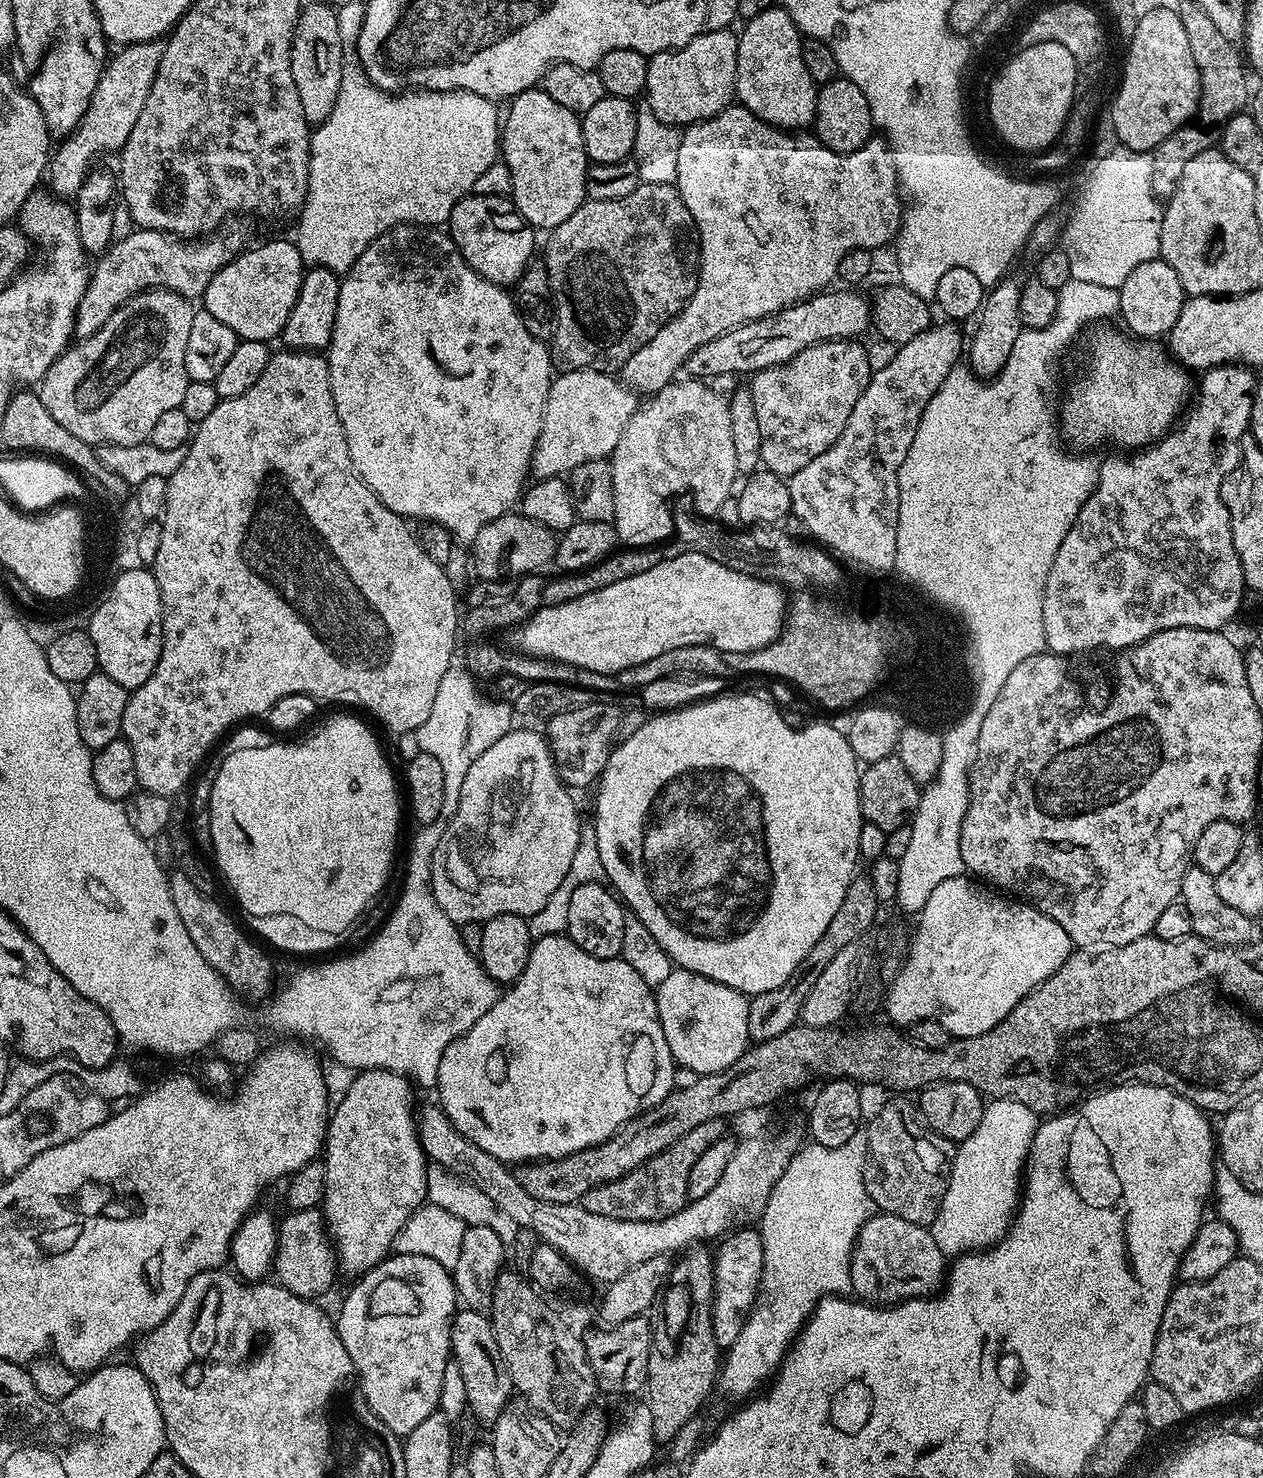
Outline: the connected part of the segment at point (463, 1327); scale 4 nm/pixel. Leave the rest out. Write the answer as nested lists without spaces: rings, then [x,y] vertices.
[[[464,1306],[457,1311],[455,1318],[452,1320],[452,1354],[451,1359],[462,1370],[462,1382],[466,1382],[466,1398],[471,1415],[476,1415],[485,1426],[491,1426],[496,1423],[496,1419],[501,1416],[504,1409],[509,1407],[511,1396],[514,1396],[512,1379],[506,1370],[506,1362],[498,1350],[498,1342],[494,1338],[491,1319],[484,1316],[479,1307]]]

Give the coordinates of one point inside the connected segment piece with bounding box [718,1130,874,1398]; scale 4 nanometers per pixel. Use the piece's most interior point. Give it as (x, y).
(811, 1221)

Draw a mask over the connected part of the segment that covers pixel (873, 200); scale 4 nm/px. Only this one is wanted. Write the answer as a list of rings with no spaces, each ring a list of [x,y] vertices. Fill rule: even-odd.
[[[739,102],[733,103],[729,108],[722,110],[718,114],[714,114],[714,118],[706,118],[697,124],[689,124],[683,129],[680,138],[680,145],[678,146],[678,178],[676,179],[675,186],[680,192],[680,197],[686,202],[686,210],[690,210],[690,214],[696,219],[696,234],[700,241],[700,277],[696,283],[694,294],[688,300],[688,305],[683,308],[683,310],[681,310],[680,313],[673,318],[673,320],[668,320],[666,322],[666,326],[662,326],[662,330],[658,330],[658,334],[654,334],[654,338],[650,342],[646,342],[646,346],[642,346],[642,350],[638,350],[634,354],[630,354],[630,358],[626,358],[624,365],[618,369],[619,379],[623,380],[629,388],[640,394],[643,394],[643,392],[647,392],[647,394],[653,394],[675,381],[678,376],[676,371],[678,371],[679,368],[681,371],[681,369],[687,365],[690,354],[694,354],[694,350],[698,350],[698,346],[706,346],[706,342],[714,342],[714,338],[718,338],[722,334],[726,334],[730,330],[734,330],[739,326],[739,324],[745,324],[751,320],[757,320],[763,316],[769,316],[770,314],[779,312],[781,308],[788,308],[791,304],[798,304],[800,301],[808,299],[809,296],[815,293],[825,291],[825,289],[831,285],[828,283],[830,283],[831,280],[835,281],[837,279],[839,263],[842,262],[842,258],[845,258],[856,248],[878,250],[878,248],[882,247],[883,244],[891,245],[893,241],[895,241],[897,232],[900,230],[900,222],[902,219],[902,193],[899,183],[896,179],[896,167],[892,161],[891,151],[883,139],[873,138],[868,140],[861,148],[854,150],[853,152],[835,152],[834,150],[824,147],[824,145],[816,139],[815,135],[809,134],[807,131],[785,130],[783,128],[775,128],[773,124],[767,124],[767,122],[765,122],[762,118],[758,118],[750,110],[746,110],[743,104]]]

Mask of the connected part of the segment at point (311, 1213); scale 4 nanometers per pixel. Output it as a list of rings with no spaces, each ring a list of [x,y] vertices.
[[[320,1208],[310,1210],[289,1211],[285,1220],[281,1219],[278,1224],[278,1235],[276,1237],[276,1258],[274,1261],[274,1280],[290,1294],[298,1294],[298,1298],[315,1301],[336,1280],[338,1273],[338,1257],[335,1247],[330,1243],[330,1237],[326,1231],[324,1217]]]

